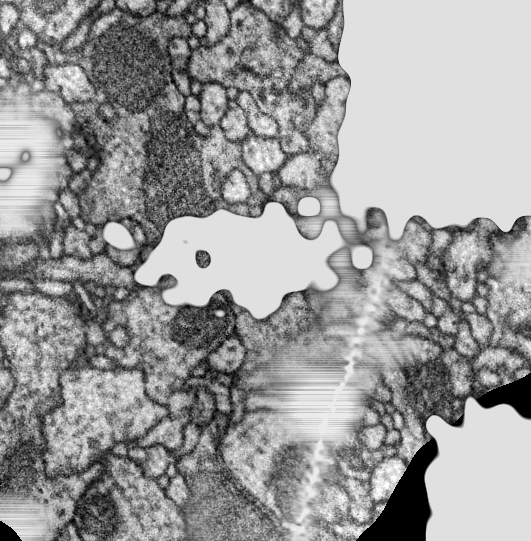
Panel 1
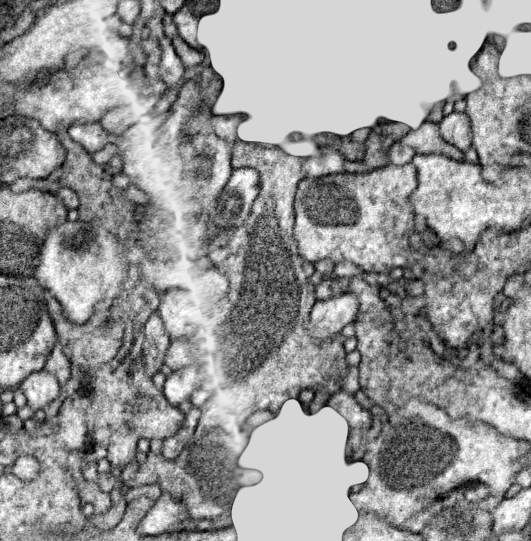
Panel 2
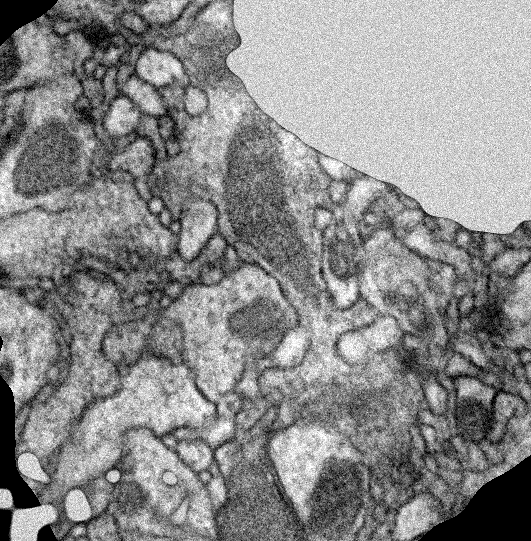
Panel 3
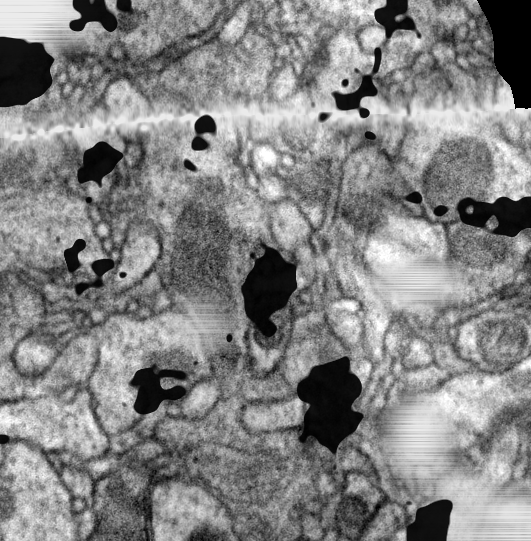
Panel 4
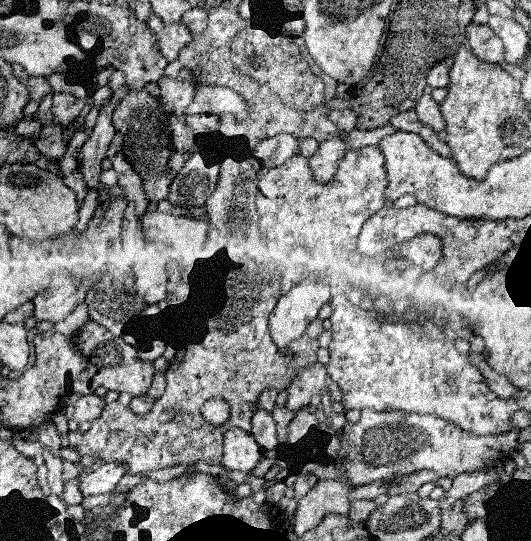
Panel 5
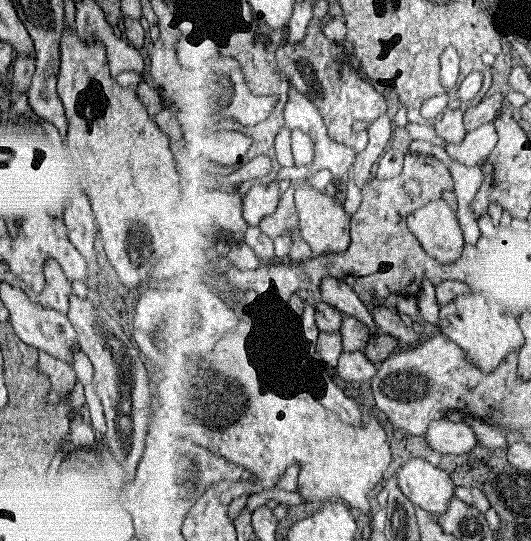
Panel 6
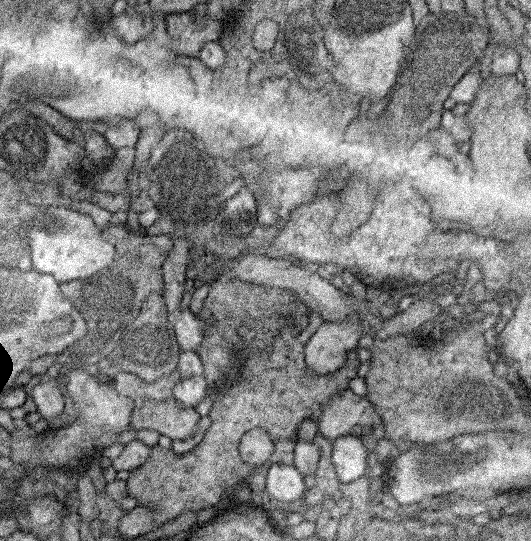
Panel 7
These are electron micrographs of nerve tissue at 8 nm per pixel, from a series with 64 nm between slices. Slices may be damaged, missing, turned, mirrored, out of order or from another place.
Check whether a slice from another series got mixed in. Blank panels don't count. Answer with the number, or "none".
6

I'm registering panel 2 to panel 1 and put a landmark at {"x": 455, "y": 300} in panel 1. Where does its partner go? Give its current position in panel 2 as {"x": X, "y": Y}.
{"x": 131, "y": 44}

